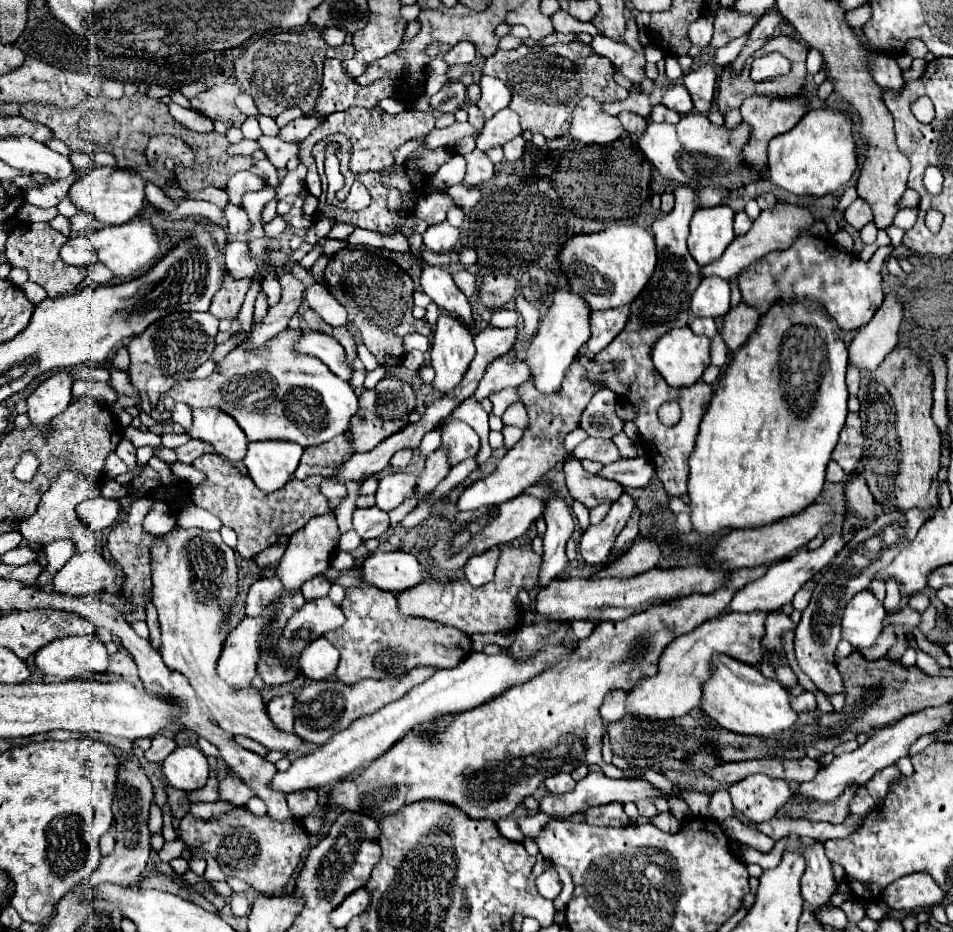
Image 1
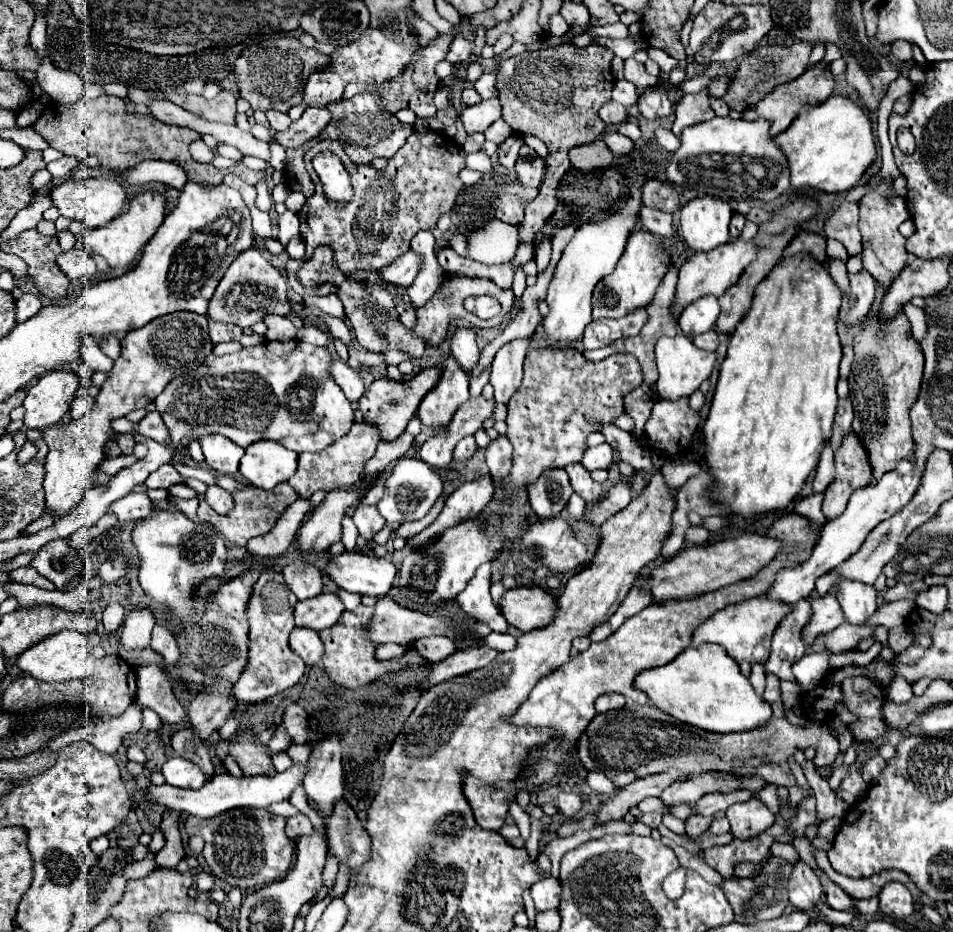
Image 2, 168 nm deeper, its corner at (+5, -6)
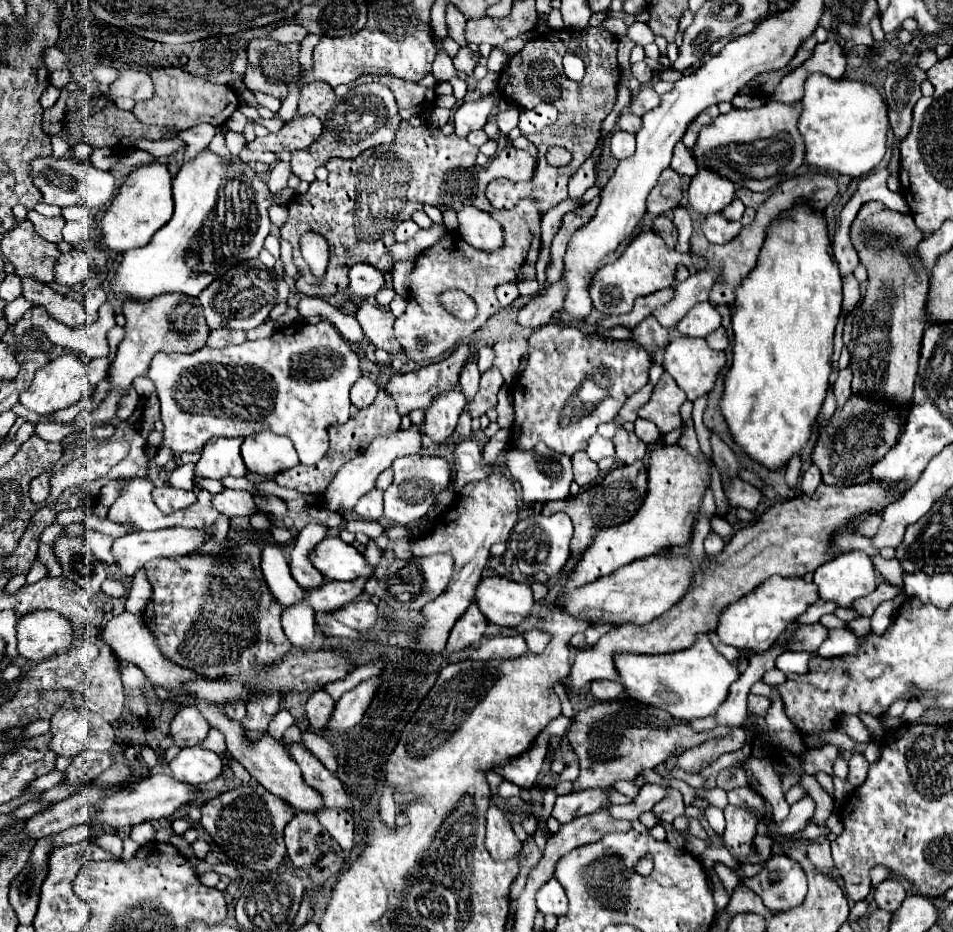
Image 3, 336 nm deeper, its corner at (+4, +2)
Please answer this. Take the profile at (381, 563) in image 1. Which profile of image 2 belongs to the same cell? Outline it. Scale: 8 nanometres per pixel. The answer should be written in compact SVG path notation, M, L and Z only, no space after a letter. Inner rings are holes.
M344 551L330 559L326 575L350 593L384 597L394 587L396 567L386 557L368 557L358 551Z

